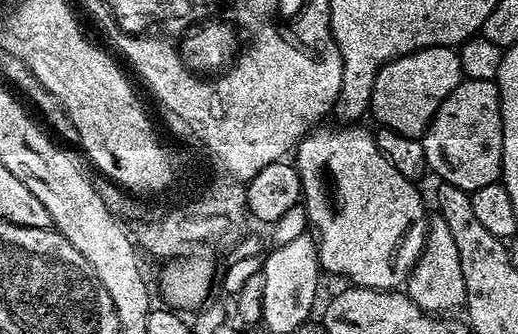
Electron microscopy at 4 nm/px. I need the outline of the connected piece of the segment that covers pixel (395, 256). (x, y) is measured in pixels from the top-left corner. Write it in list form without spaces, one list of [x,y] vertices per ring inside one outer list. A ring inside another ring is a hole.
[[[360,126],[324,127],[313,128],[294,149],[302,207],[308,213],[308,222],[320,255],[320,267],[327,275],[329,272],[332,276],[345,276],[349,285],[358,288],[377,288],[379,292],[403,289],[428,240],[430,215],[416,189],[419,187],[413,181],[402,178],[402,174],[390,166],[386,154],[378,150],[371,131],[356,128]]]

